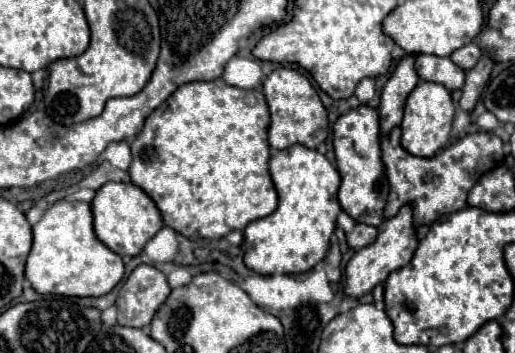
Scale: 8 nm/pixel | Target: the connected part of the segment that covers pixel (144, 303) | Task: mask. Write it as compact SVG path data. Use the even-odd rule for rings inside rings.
M139 265L119 291L117 321L125 327L147 327L169 293L171 287L161 271L151 265Z

